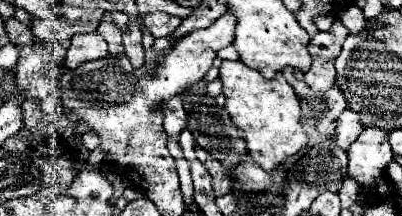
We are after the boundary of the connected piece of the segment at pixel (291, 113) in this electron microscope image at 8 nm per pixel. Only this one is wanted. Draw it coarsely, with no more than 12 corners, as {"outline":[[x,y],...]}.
{"outline":[[223,61],[225,109],[265,171],[307,145],[299,97]]}

